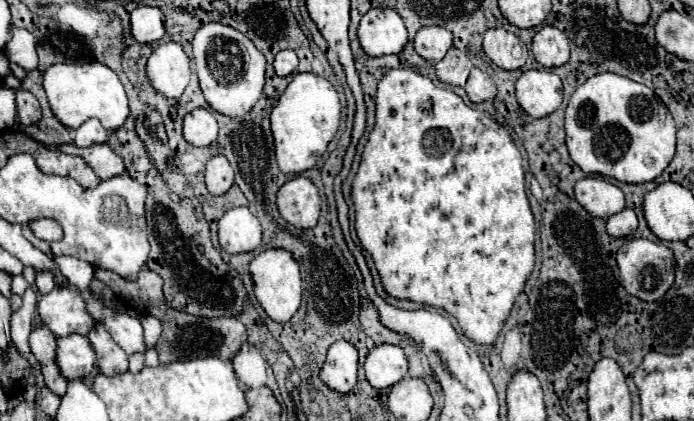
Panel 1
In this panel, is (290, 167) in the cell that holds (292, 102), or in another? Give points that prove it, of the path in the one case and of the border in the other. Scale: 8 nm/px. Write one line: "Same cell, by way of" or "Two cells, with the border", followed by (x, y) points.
Same cell, by way of (295, 135)

